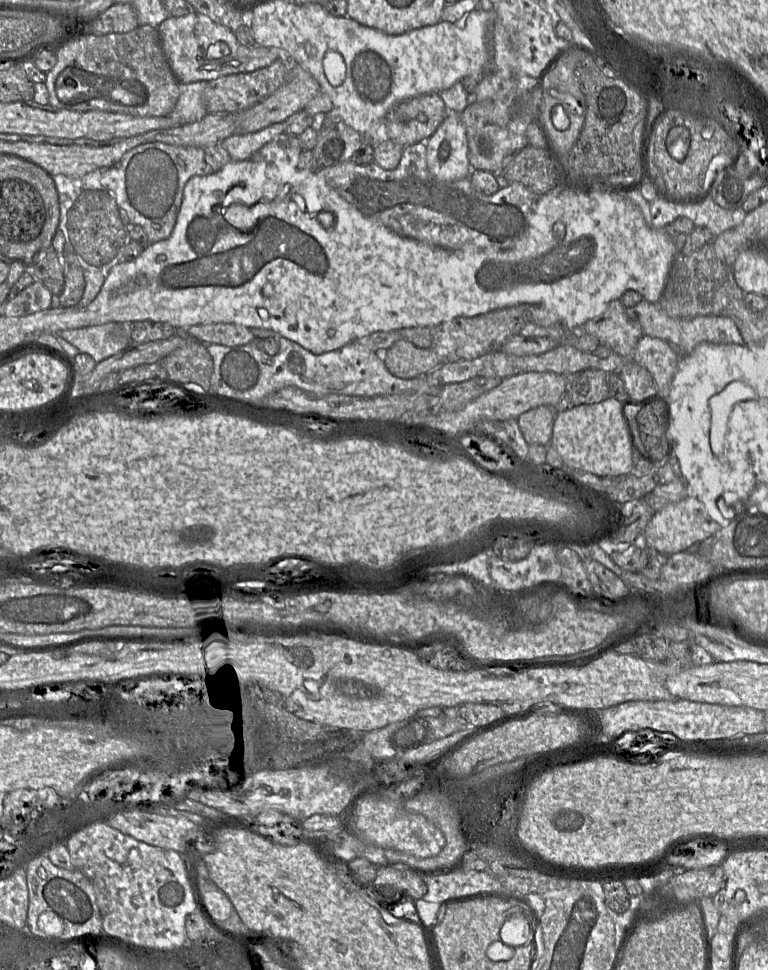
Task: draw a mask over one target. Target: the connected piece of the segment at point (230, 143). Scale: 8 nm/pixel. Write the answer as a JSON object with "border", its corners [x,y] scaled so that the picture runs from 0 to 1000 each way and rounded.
{"border":[[[363,126],[335,136],[306,137],[292,143],[288,148],[303,166],[318,166],[367,137],[371,137],[371,130],[368,126]]]}

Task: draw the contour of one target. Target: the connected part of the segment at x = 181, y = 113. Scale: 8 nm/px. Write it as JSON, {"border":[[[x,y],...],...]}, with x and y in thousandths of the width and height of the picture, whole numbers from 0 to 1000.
{"border":[[[267,84],[233,86],[233,100],[220,119],[234,127],[233,130],[259,126],[271,116],[264,104],[270,87]]]}

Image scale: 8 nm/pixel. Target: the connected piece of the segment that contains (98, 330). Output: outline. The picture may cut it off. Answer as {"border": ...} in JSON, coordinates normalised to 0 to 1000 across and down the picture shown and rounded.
{"border":[[[143,332],[83,340],[77,346],[128,374],[172,358],[172,333]]]}

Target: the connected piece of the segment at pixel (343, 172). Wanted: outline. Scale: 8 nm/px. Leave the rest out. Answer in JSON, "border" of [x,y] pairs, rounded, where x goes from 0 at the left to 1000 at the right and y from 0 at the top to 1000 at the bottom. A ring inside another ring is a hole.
{"border":[[[553,146],[526,152],[518,171],[510,175],[501,175],[488,168],[453,166],[430,172],[414,171],[413,178],[474,223],[521,243],[581,257],[617,252],[641,258],[668,255],[686,236],[686,227],[701,202],[673,188],[632,201],[615,193],[611,182],[572,186],[557,174]]]}

